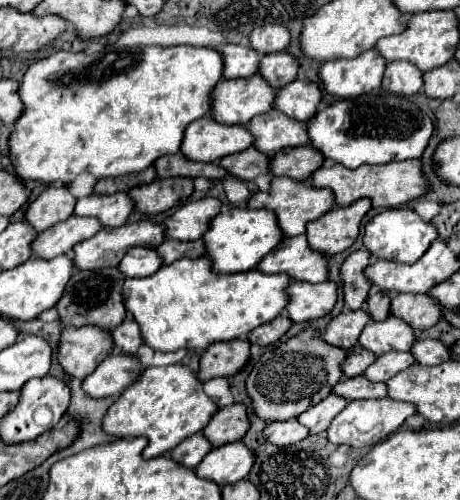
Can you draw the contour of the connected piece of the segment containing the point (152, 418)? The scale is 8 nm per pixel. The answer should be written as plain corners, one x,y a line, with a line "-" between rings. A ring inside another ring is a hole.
175,363
167,367
147,367
141,377
129,385
121,397
107,409
103,417
103,431
113,437
145,437
147,447
143,449
143,459
161,457
163,453
177,447
183,439
199,433
215,413
217,405
203,393
195,371
187,365

